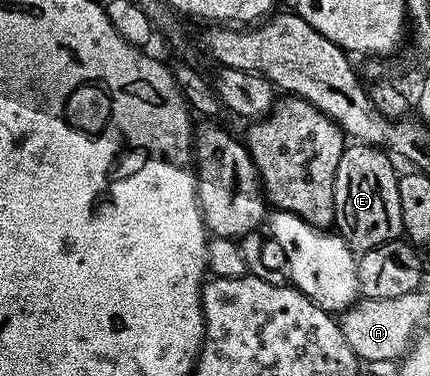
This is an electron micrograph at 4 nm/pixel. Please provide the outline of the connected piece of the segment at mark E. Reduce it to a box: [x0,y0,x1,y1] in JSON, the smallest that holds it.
[333,141,402,253]

